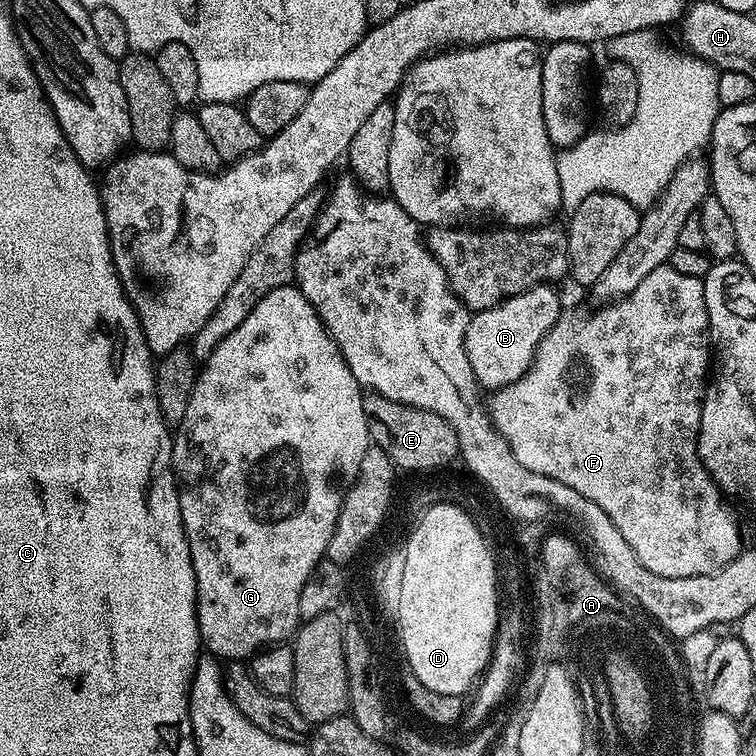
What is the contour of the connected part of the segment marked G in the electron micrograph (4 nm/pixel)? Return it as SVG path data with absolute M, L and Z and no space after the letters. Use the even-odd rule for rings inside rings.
M291 283L270 290L270 294L266 294L266 298L262 298L258 306L250 310L250 314L246 314L242 324L230 330L230 334L226 334L226 338L222 338L222 342L218 342L207 360L203 361L196 377L196 385L190 394L190 403L186 406L186 415L174 432L172 467L176 469L184 533L190 546L190 562L194 566L200 643L221 661L247 661L257 652L287 641L301 623L298 598L302 598L302 586L306 586L306 578L310 578L312 571L325 559L330 534L334 534L345 491L356 480L362 466L362 454L366 454L370 447L364 397L360 383L356 381L354 374L350 374L346 358L342 358L334 338L318 318L314 306L310 306L299 287Z

